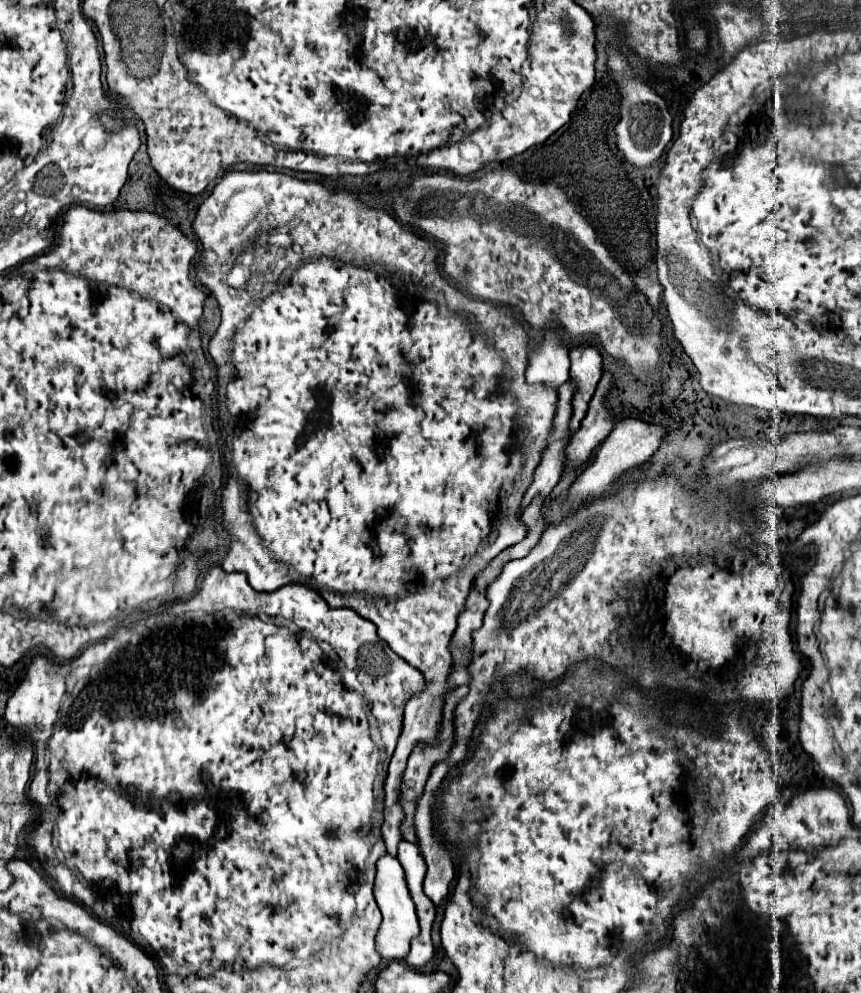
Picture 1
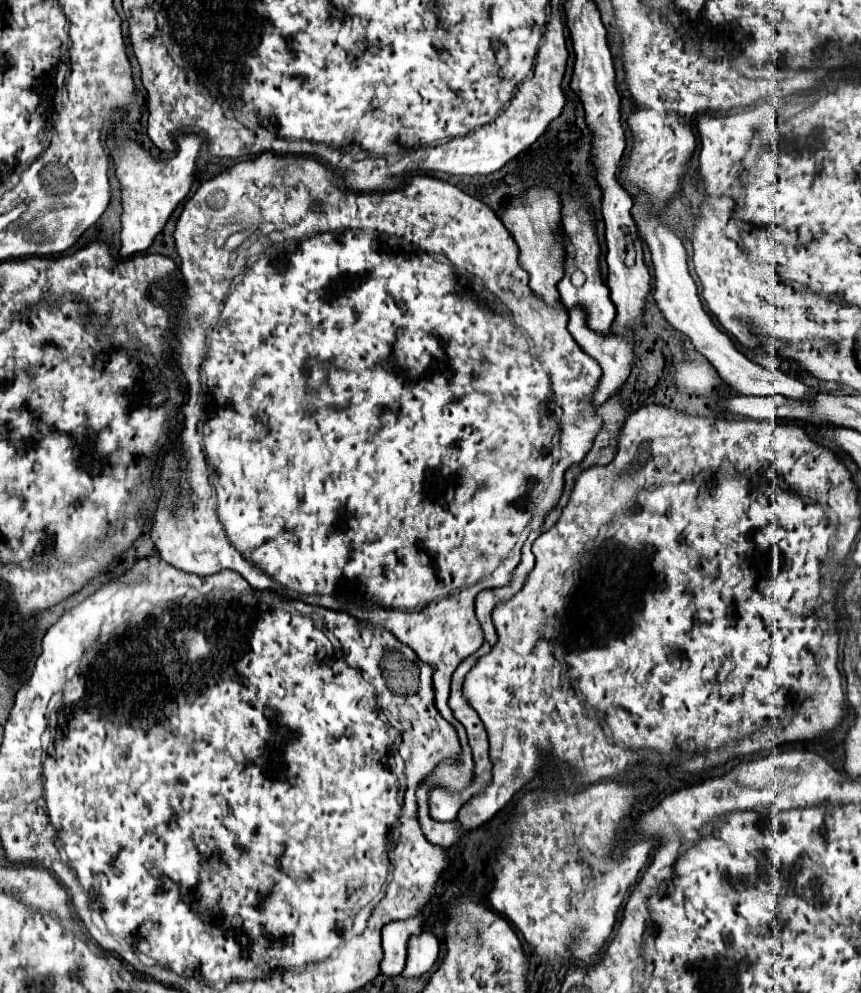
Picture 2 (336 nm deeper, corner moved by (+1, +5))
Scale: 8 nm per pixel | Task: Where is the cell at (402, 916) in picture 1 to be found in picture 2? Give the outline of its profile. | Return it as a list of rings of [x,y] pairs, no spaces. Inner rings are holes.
[[[421,911],[403,921],[391,921],[383,927],[383,959],[381,959],[381,973],[387,977],[395,977],[405,969],[407,957],[407,941],[411,935],[423,929],[423,915]]]

